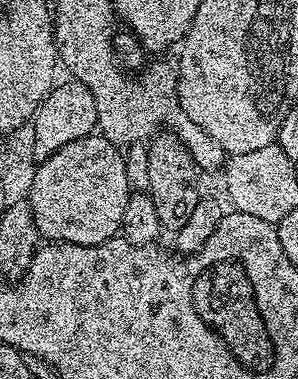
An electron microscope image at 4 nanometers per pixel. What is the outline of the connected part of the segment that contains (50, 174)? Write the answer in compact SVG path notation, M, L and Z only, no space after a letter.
M94 132L86 138L71 140L71 144L63 144L59 152L40 163L34 169L33 180L29 183L27 199L34 213L35 224L42 239L54 242L70 242L94 246L103 244L110 238L118 237L123 220L123 208L127 208L127 200L131 193L129 187L129 170L121 159L122 151Z

